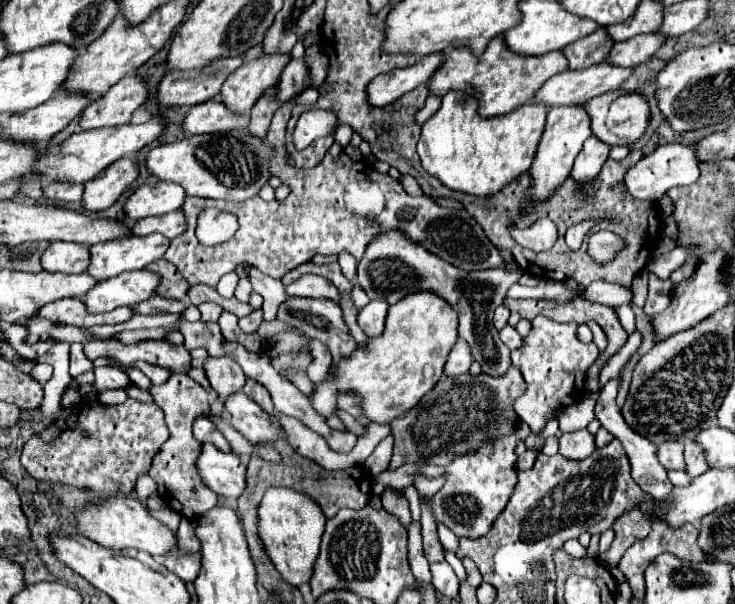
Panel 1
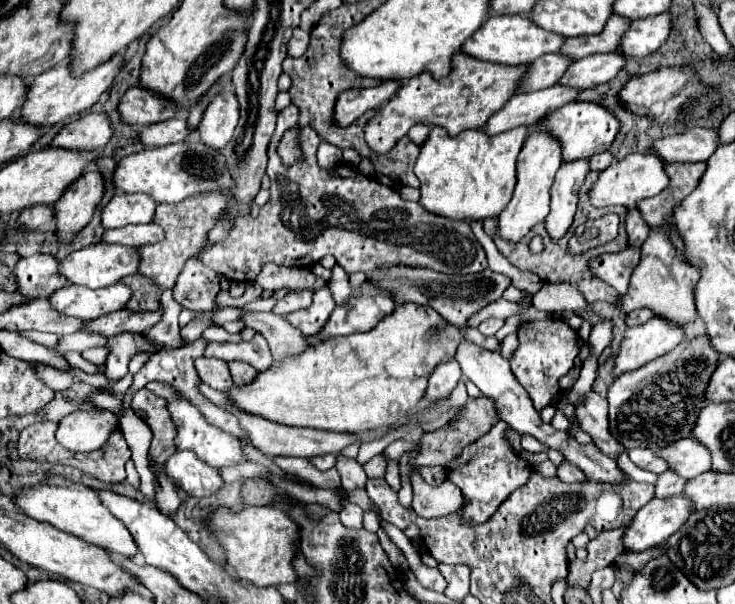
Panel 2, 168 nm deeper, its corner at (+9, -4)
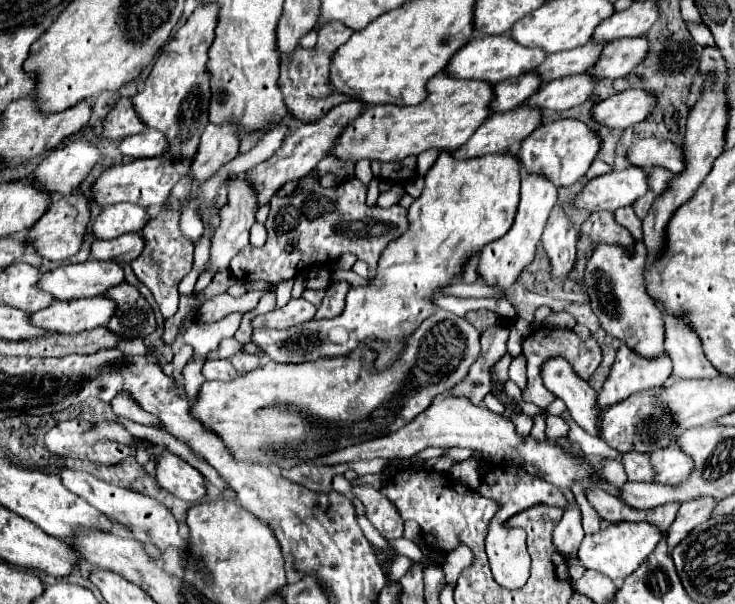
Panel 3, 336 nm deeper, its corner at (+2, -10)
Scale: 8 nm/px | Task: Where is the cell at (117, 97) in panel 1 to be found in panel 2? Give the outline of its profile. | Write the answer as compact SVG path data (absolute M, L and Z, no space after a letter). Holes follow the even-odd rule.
M91 112L67 126L53 138L51 146L97 150L113 136L113 124L105 112Z

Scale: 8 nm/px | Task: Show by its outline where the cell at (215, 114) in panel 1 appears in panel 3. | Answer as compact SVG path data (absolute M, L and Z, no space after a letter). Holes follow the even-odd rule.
M146 128L140 134L128 136L120 142L118 150L122 152L122 156L126 160L134 160L134 158L152 158L152 156L160 156L166 150L166 138L164 134L160 134L158 130Z

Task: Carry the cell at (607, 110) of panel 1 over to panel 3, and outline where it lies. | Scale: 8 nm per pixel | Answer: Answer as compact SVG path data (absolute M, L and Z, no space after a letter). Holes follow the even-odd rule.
M556 120L538 126L524 142L520 144L518 158L528 174L544 174L554 186L559 188L560 195L569 195L568 187L580 180L590 168L592 160L600 150L600 138L580 120Z

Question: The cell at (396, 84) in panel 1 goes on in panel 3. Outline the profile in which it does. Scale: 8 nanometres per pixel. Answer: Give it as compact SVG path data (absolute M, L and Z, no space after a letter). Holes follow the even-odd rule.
M348 100L348 102L344 102L344 104L334 106L328 114L324 114L324 118L320 118L320 120L316 120L316 122L298 124L292 132L288 132L288 134L284 136L282 146L278 148L278 152L276 152L270 160L258 164L256 168L252 168L252 170L248 170L248 172L244 174L244 180L248 182L250 190L252 190L254 196L256 196L256 206L260 208L260 206L268 204L270 198L272 198L272 196L280 190L280 186L284 186L286 182L292 182L292 180L298 180L298 178L304 178L306 174L310 174L312 168L314 168L322 158L328 156L328 150L334 146L334 142L336 142L340 130L344 130L344 126L346 126L352 118L360 116L360 112L362 112L362 104L360 104L358 100Z

